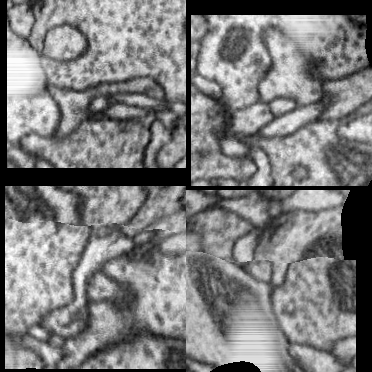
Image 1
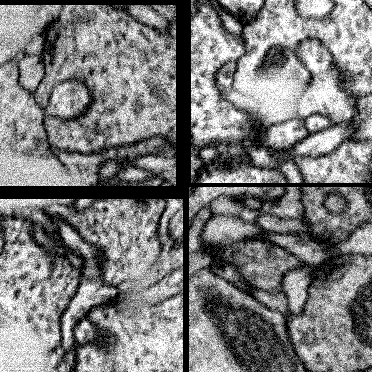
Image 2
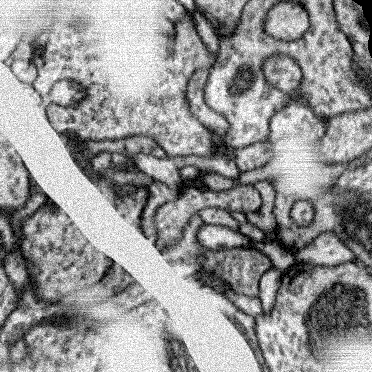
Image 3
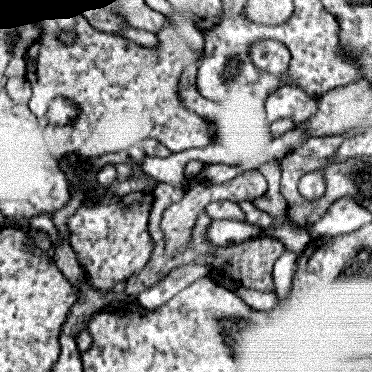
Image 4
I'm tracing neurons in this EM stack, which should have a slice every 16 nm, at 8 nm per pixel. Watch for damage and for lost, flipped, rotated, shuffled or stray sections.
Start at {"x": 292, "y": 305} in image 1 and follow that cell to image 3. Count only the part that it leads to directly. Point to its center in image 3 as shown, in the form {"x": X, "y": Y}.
{"x": 323, "y": 323}

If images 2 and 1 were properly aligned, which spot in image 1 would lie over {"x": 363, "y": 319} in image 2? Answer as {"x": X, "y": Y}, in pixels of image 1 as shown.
{"x": 341, "y": 286}

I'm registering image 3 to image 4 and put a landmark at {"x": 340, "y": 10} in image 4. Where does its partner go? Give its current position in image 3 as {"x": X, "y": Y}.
{"x": 355, "y": 32}

